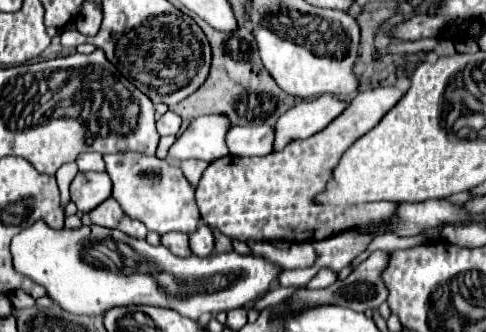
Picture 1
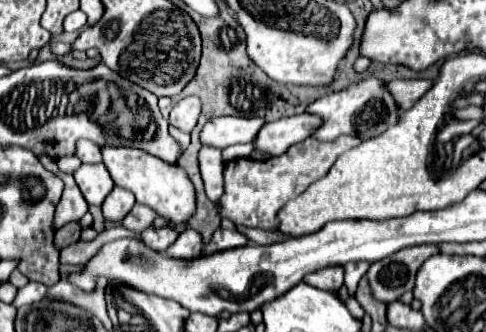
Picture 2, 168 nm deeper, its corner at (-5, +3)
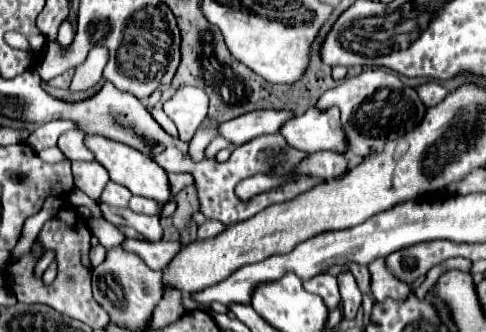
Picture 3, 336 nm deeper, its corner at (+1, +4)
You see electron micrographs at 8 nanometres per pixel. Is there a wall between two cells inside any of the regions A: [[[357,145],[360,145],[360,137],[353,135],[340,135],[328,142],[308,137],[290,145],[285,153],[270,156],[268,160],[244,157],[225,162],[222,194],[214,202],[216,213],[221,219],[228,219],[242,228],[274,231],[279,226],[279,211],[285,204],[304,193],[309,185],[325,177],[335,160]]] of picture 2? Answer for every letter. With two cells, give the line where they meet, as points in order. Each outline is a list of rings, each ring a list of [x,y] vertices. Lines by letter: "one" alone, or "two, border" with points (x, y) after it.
A: one

